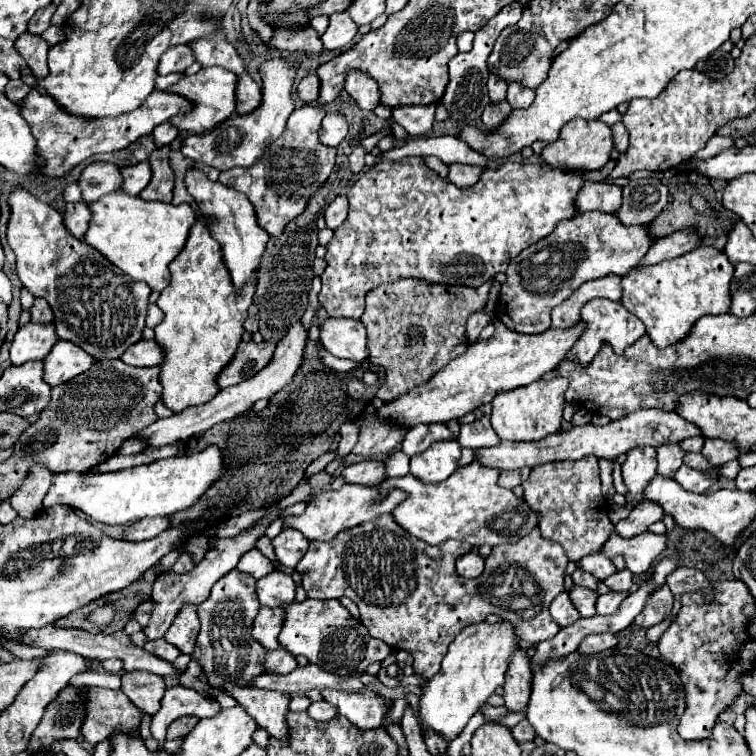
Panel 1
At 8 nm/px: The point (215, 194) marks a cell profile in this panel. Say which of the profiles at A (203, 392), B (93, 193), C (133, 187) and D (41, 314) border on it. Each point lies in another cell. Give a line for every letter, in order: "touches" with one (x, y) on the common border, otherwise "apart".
A: touches (222, 257)
B: apart
C: apart
D: apart

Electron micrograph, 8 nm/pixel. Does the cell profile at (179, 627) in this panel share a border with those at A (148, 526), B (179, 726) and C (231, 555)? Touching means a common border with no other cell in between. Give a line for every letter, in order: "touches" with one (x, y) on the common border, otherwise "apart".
A: apart
B: apart
C: touches (176, 615)

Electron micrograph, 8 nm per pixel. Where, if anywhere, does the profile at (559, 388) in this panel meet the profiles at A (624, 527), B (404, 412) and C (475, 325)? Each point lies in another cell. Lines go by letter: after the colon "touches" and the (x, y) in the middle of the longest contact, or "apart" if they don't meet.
A: apart
B: touches (513, 388)
C: apart

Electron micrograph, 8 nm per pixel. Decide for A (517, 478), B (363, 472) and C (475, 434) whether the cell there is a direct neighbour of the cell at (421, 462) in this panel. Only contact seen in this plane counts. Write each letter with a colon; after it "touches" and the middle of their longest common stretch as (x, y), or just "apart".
A: apart
B: apart
C: touches (458, 442)

